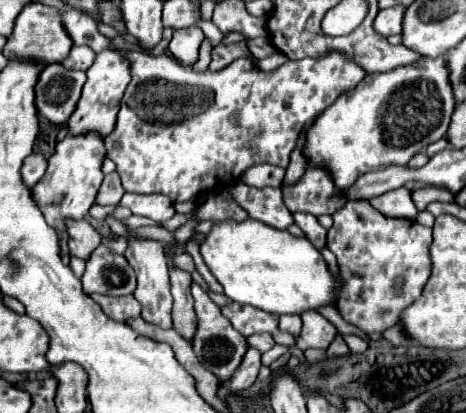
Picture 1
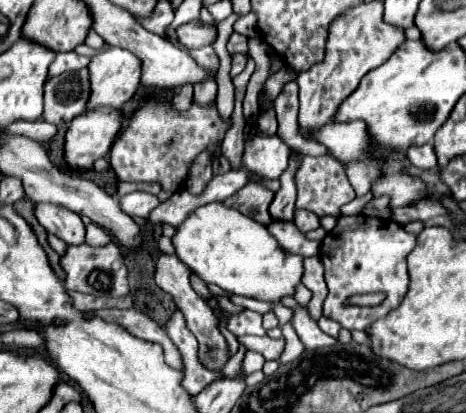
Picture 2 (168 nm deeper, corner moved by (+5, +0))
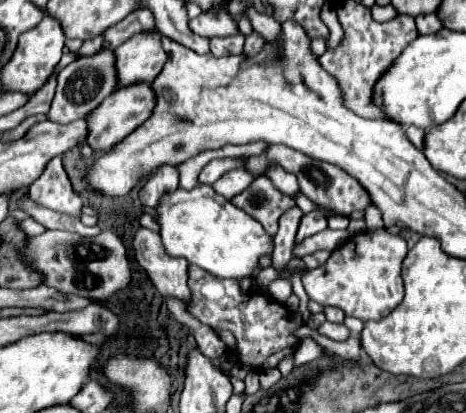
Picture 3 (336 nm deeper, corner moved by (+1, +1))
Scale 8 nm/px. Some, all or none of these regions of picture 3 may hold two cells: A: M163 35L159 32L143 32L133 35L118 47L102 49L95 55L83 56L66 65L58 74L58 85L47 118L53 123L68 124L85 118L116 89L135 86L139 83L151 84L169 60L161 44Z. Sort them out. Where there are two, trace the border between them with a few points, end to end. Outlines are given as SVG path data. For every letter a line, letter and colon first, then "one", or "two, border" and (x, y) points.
A: two, border (112, 49), (114, 69), (116, 88)

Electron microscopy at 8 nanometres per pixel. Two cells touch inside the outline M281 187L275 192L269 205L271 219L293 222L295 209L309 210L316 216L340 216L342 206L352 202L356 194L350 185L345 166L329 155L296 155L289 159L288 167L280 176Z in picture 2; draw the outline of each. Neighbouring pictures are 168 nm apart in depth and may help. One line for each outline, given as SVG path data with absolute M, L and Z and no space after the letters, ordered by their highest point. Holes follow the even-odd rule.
M296 155L295 158L298 162L297 173L295 173L295 183L297 185L295 209L309 210L319 217L340 216L342 206L344 207L356 198L346 174L345 166L329 155L317 157Z
M292 156L289 159L288 167L280 176L279 182L281 182L281 187L275 192L273 202L269 205L271 219L293 222L297 200L297 185L295 183L297 169L297 159Z

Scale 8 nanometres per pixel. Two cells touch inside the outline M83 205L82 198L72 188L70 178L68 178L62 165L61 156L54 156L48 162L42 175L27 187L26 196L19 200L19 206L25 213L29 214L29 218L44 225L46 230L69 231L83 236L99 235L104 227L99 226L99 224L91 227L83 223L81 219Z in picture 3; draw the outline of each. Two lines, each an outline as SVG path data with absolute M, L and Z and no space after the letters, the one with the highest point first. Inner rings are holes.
M54 156L48 162L42 175L27 187L26 195L32 202L37 203L37 206L71 217L83 216L82 198L74 192L61 156Z
M25 196L19 200L19 206L25 213L29 214L29 218L38 221L46 227L46 230L62 230L77 233L83 236L99 235L104 227L96 224L95 226L87 226L81 218L63 215L58 212L48 210L48 208L37 206L37 203L32 202L29 196Z

